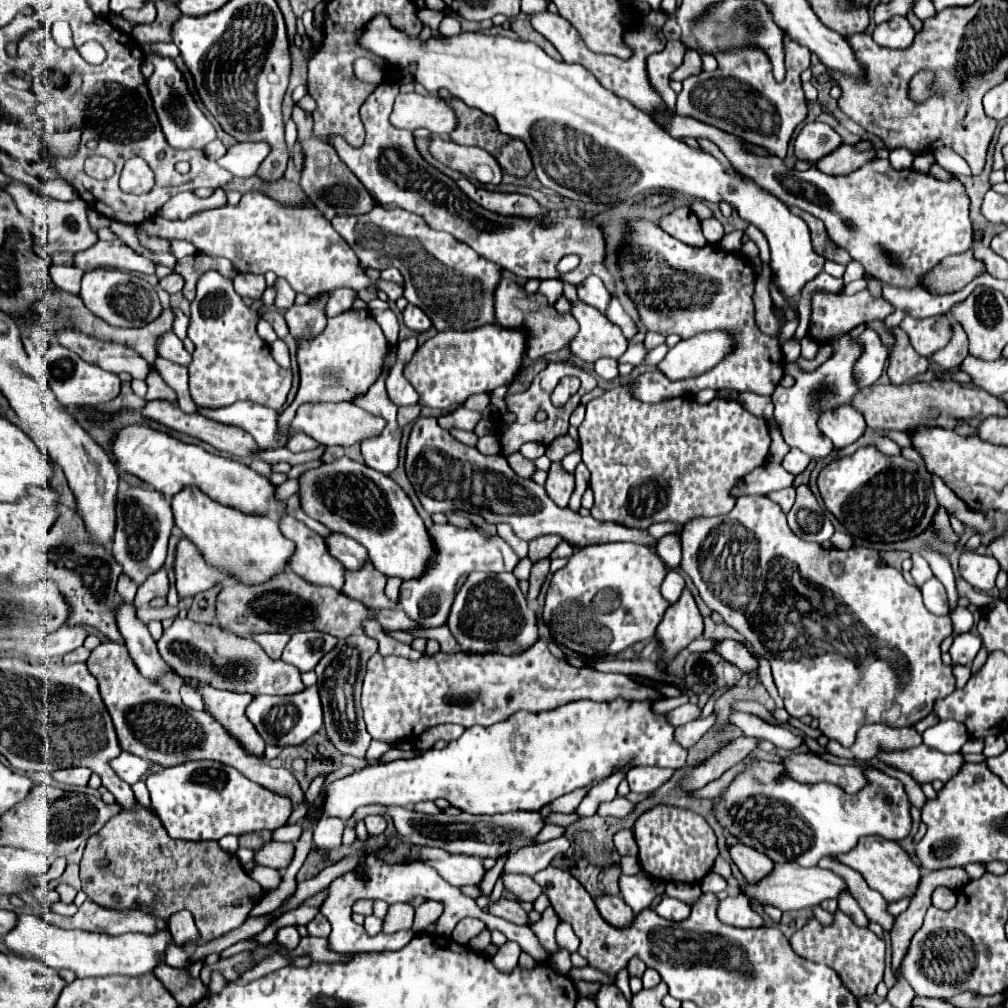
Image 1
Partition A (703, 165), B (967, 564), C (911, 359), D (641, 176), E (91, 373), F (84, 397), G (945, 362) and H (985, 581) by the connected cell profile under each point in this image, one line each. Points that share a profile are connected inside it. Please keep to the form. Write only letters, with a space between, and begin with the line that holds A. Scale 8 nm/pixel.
A D
B H
C
E F
G

